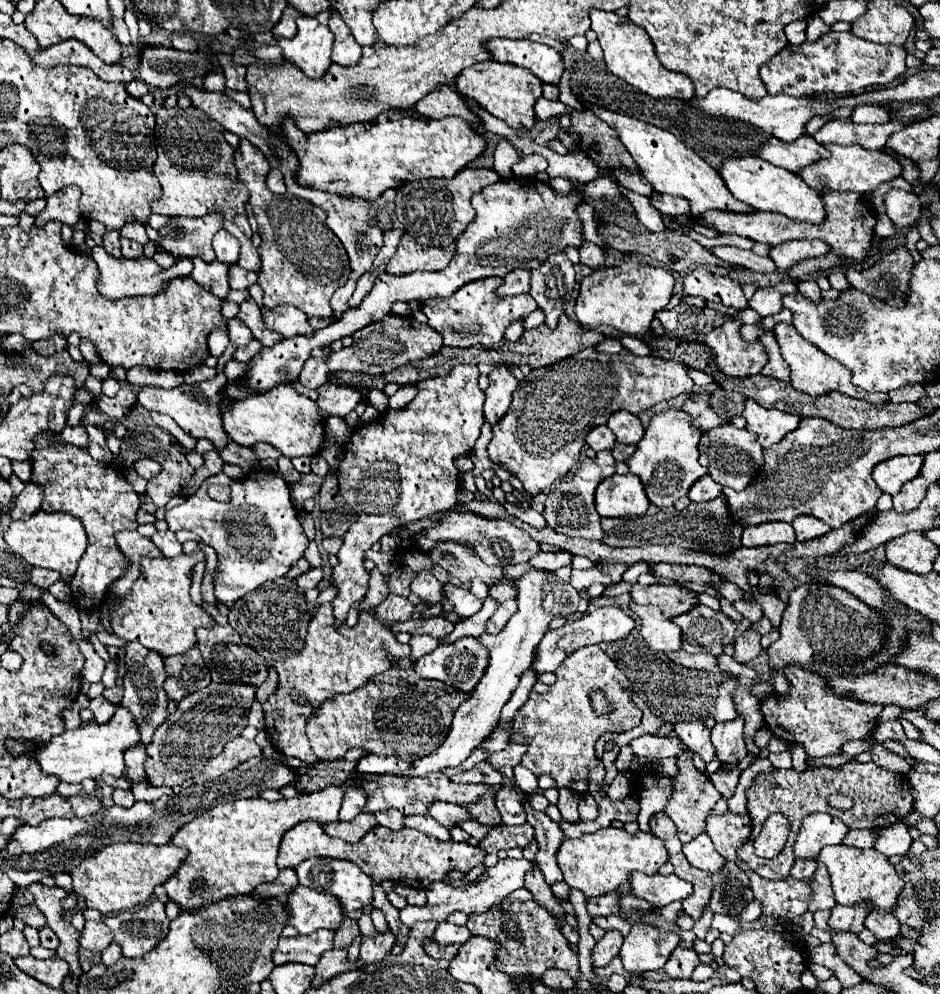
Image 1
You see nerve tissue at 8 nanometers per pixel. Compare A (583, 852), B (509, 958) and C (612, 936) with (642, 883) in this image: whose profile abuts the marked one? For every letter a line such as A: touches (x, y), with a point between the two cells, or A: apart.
A: touches (640, 871)
B: apart
C: apart

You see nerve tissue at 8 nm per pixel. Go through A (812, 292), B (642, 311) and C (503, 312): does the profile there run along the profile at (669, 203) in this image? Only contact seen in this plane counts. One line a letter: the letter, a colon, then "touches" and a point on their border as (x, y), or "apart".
A: apart
B: apart
C: apart

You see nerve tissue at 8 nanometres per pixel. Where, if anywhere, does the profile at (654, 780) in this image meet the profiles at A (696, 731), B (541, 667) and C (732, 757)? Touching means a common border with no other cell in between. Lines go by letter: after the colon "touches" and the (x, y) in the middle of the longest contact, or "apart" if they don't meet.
A: apart
B: apart
C: apart

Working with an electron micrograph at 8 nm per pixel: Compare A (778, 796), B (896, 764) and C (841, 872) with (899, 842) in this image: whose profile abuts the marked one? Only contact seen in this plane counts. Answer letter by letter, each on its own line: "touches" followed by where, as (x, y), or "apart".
A: touches (889, 826)
B: apart
C: touches (879, 851)

